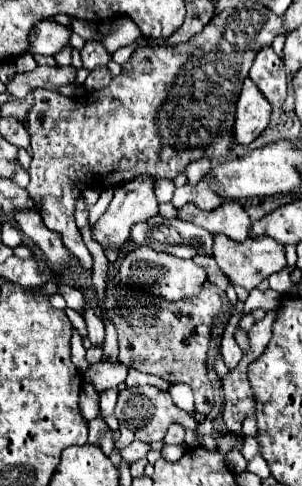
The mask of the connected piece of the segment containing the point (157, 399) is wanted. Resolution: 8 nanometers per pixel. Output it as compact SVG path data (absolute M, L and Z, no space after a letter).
M133 387L133 389L125 389L119 393L117 397L117 405L115 405L115 417L119 419L121 425L121 437L117 439L115 447L123 449L133 441L143 441L143 443L153 443L153 441L161 441L167 433L167 427L171 423L181 423L187 429L196 432L197 423L193 419L193 415L177 409L171 401L171 395L157 389L157 387Z

